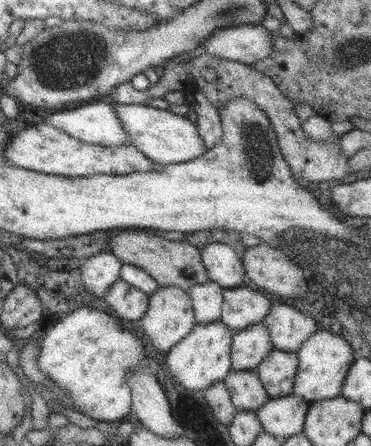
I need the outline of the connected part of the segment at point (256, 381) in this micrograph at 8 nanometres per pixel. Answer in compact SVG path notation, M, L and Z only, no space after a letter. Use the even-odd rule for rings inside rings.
M233 371L226 377L224 384L229 390L237 410L257 410L268 402L270 396L263 387L260 377L252 371Z

